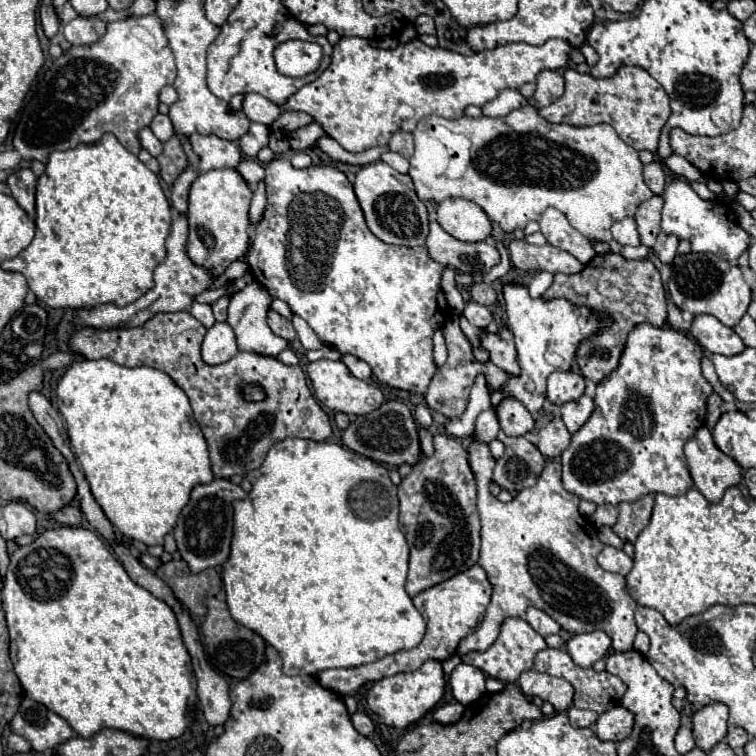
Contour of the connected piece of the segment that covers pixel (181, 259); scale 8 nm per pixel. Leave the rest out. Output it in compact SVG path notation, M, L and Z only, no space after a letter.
M178 215L172 223L172 233L166 239L168 255L154 271L154 281L156 281L154 289L150 289L138 301L124 307L114 305L114 303L102 303L90 309L78 309L72 323L76 327L92 327L92 329L124 329L124 327L140 327L148 319L152 319L156 313L186 311L192 305L192 299L200 295L202 291L206 291L216 281L216 275L210 269L200 267L190 261L190 257L186 255L186 241L188 241L188 223L184 215Z

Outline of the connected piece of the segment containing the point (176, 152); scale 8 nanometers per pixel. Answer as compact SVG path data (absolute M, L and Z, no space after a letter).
M174 135L168 143L164 143L164 151L158 157L158 163L160 163L160 175L168 185L174 185L178 175L186 171L188 159L186 159L186 153L182 149L178 135Z

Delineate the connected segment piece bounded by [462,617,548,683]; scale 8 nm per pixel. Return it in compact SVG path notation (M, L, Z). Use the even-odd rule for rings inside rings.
M512 617L512 619L504 621L498 639L492 643L492 647L488 651L484 651L484 653L468 653L468 655L462 657L462 663L478 667L488 677L498 679L502 683L514 683L520 677L520 673L524 673L524 671L528 671L532 667L534 655L538 651L546 649L546 647L548 645L546 645L546 641L544 641L544 637L540 633L536 633L524 619Z

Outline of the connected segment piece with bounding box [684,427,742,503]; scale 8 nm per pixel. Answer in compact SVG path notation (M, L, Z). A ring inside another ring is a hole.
M700 427L692 439L686 441L684 445L684 453L686 453L686 461L688 461L688 469L690 469L690 475L692 475L692 481L694 481L694 487L712 503L720 501L724 491L736 483L740 483L742 479L742 471L740 471L740 465L728 457L726 453L722 453L714 439L712 439L712 433L708 427Z

